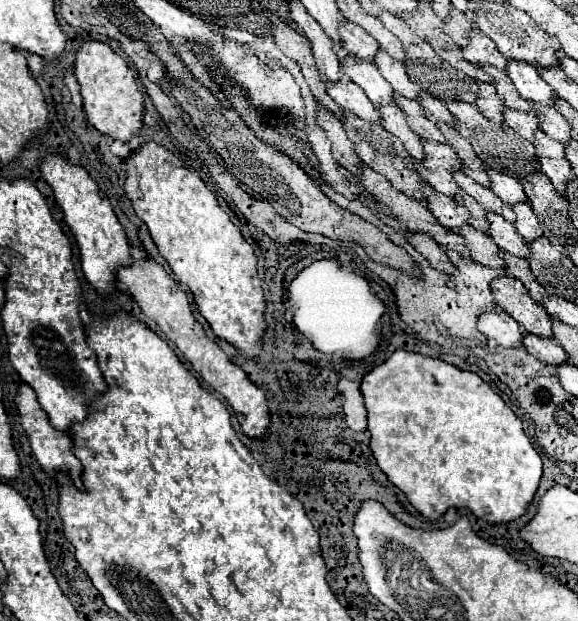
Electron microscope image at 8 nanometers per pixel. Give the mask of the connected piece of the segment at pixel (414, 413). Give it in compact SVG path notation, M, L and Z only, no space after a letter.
M397 348L383 364L377 364L373 366L371 372L367 372L361 380L361 394L365 398L365 408L367 408L367 418L369 418L369 432L371 432L371 450L373 450L373 456L379 464L379 468L387 474L387 478L397 486L401 488L409 502L429 520L435 520L439 518L447 508L455 506L465 506L469 508L477 518L483 518L487 520L489 524L501 524L501 522L511 522L515 518L519 518L529 502L533 500L533 494L539 486L539 480L541 480L541 456L537 454L537 450L533 448L533 444L529 442L529 438L525 436L523 432L523 424L521 420L513 414L513 410L501 400L501 396L497 396L489 384L477 376L475 372L467 372L467 370L461 370L445 360L437 360L437 358L429 358L429 356L423 356L423 354L417 354L417 352L409 352L409 350L403 350L403 348Z

